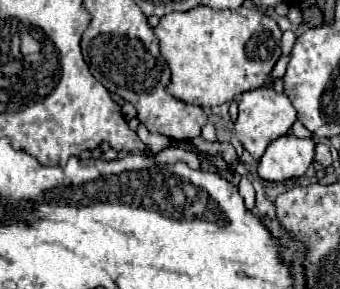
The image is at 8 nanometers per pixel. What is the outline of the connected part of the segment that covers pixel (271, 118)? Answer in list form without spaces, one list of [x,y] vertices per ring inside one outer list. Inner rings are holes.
[[[262,86],[262,88],[256,88],[256,90],[244,92],[240,96],[240,102],[238,102],[238,120],[236,120],[236,136],[242,142],[242,146],[254,158],[260,158],[264,154],[266,146],[272,140],[288,134],[288,130],[292,128],[294,122],[296,122],[296,110],[290,104],[288,96],[286,94],[278,94],[272,86]]]

